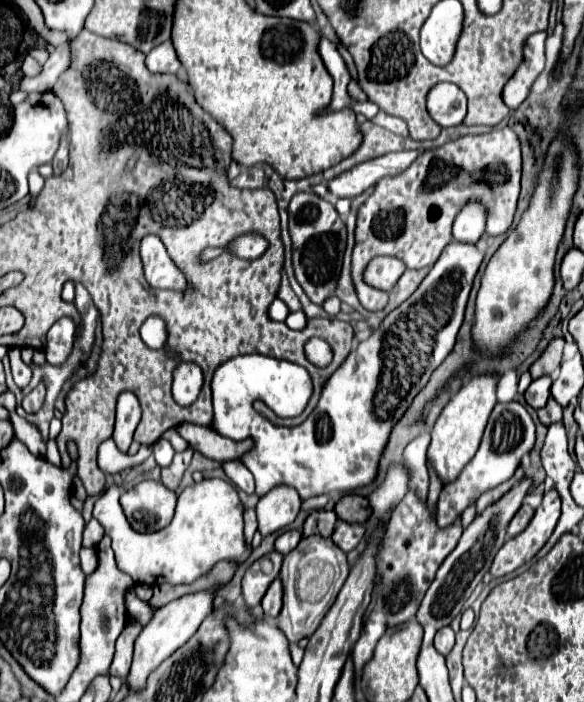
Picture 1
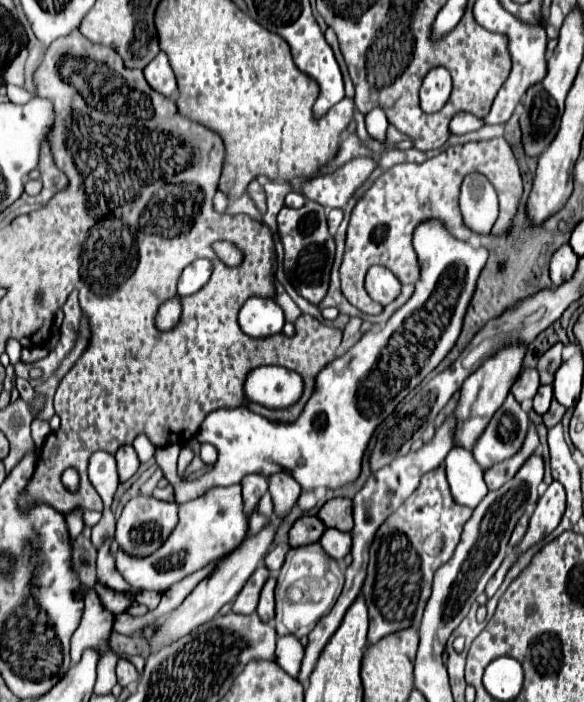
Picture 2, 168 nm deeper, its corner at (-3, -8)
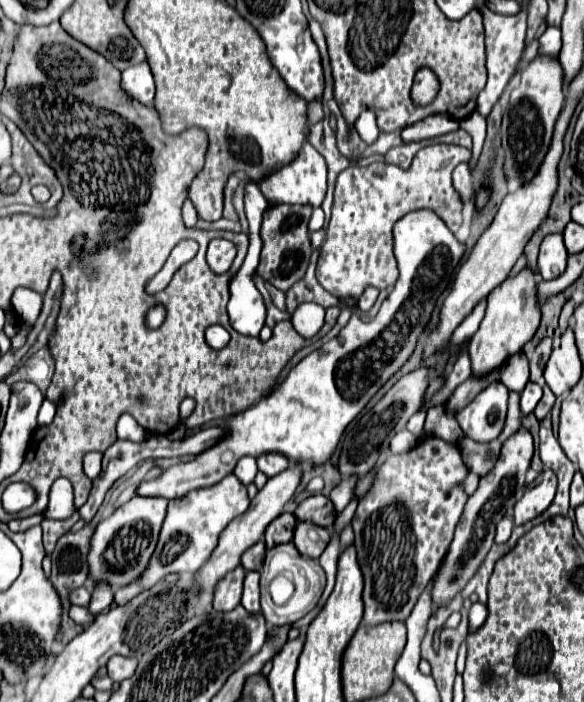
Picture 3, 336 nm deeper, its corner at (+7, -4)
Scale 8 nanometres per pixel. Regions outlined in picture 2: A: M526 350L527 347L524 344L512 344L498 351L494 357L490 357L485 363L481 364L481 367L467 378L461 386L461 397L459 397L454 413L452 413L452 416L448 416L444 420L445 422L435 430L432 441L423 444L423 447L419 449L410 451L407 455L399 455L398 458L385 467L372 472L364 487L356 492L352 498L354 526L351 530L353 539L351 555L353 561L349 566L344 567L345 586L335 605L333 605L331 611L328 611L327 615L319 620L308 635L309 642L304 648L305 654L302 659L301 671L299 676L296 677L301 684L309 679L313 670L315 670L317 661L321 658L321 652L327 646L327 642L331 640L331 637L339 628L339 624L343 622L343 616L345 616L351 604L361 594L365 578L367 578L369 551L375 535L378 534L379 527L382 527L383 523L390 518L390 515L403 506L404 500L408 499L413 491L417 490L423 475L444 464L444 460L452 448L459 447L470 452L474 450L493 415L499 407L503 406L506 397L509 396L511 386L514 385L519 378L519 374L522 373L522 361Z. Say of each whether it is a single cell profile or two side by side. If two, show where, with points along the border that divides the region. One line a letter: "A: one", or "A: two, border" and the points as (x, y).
A: two, border (453, 416), (454, 425), (451, 437), (454, 446)

